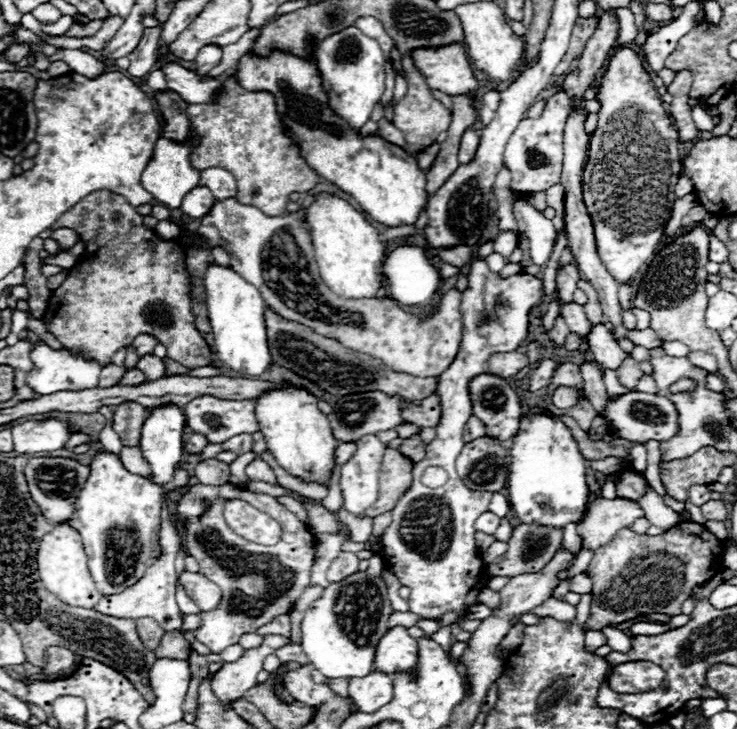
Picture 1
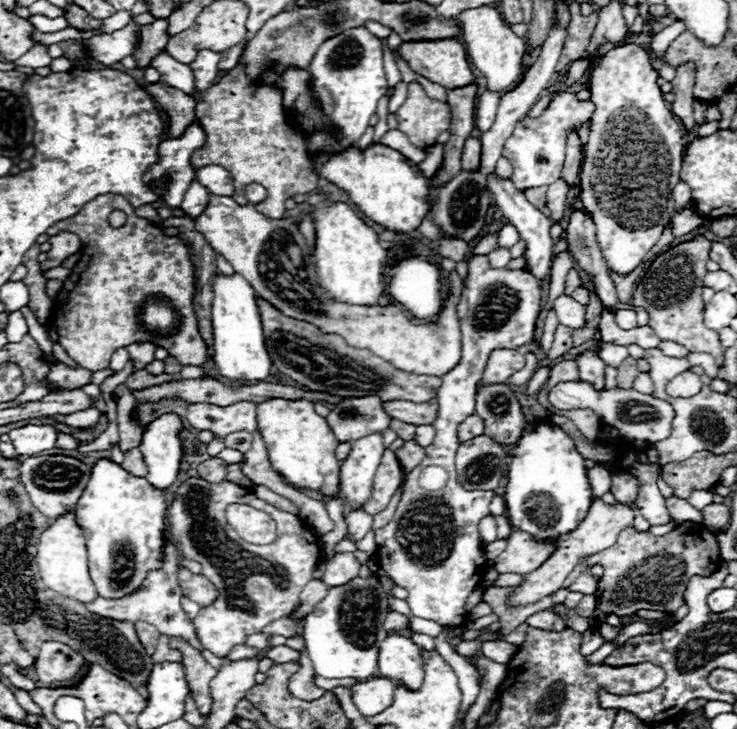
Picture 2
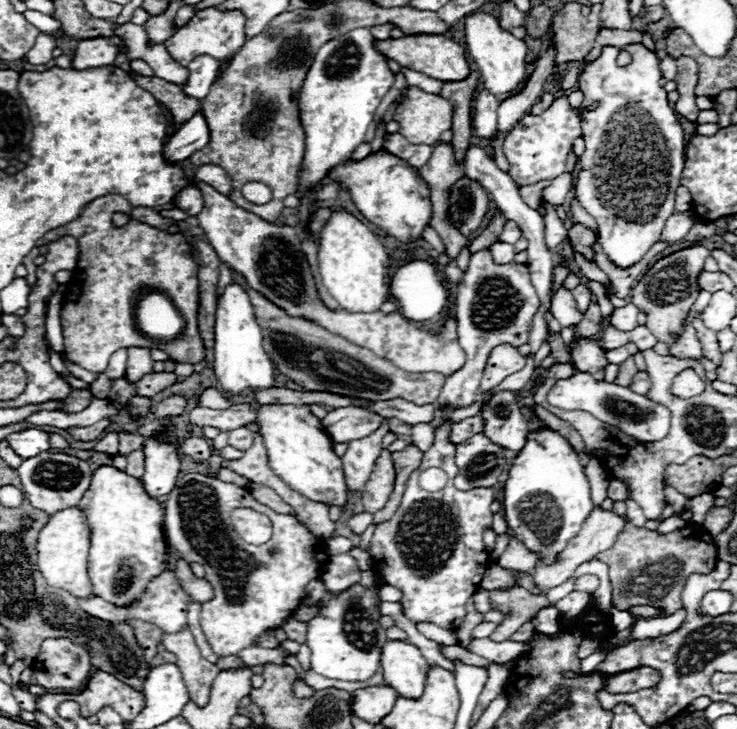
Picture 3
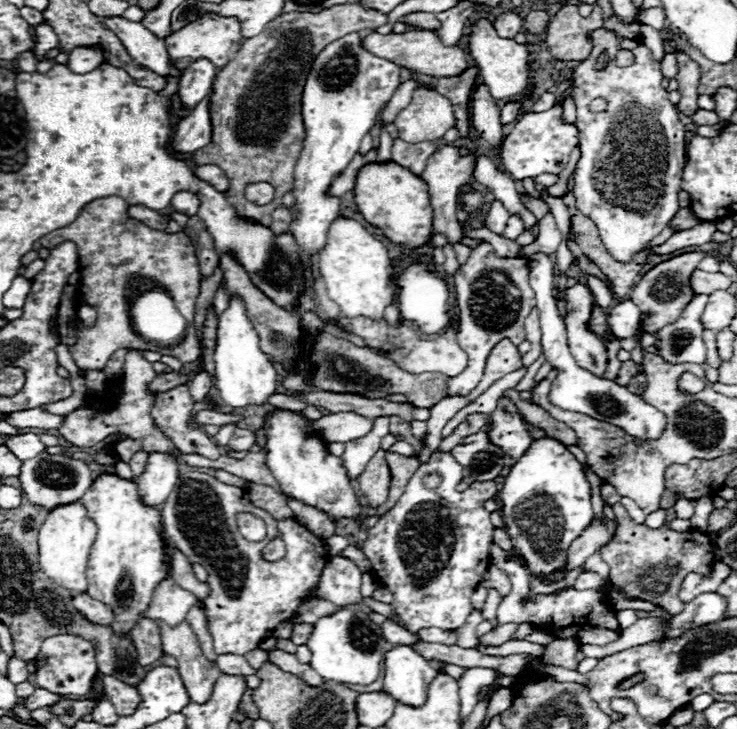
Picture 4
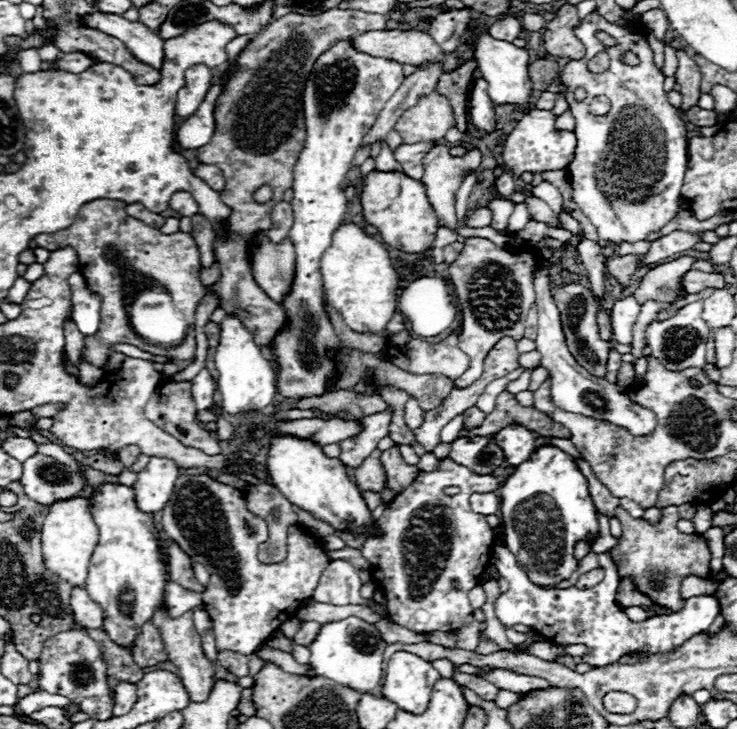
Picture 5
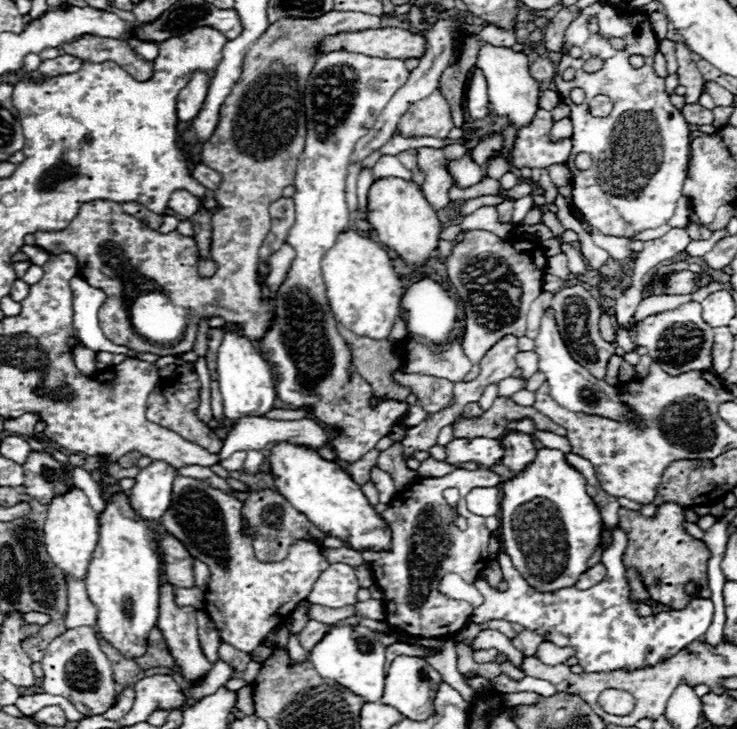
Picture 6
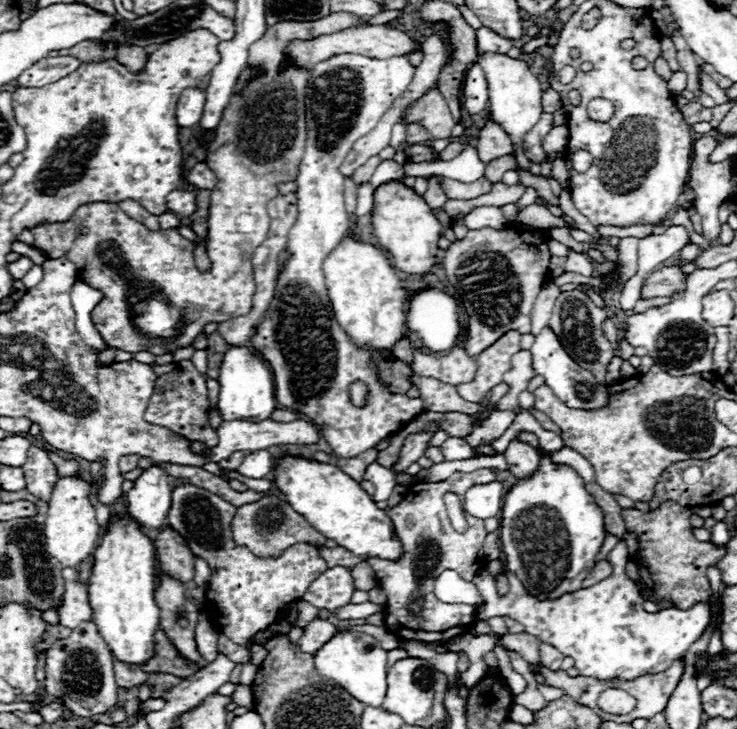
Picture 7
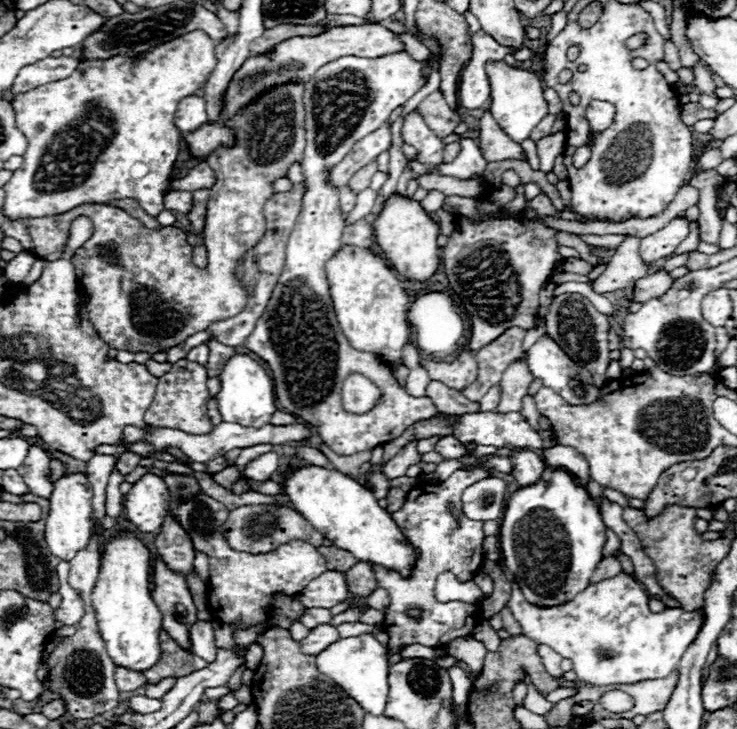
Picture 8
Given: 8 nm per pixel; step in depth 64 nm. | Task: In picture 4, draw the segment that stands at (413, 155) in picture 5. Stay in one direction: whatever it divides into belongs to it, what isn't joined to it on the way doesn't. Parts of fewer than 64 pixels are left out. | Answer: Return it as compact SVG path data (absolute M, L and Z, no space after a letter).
M396 138L392 144L392 158L418 176L424 170L426 160L436 150L436 146L438 146L436 142L432 142L432 144L408 144L408 142Z

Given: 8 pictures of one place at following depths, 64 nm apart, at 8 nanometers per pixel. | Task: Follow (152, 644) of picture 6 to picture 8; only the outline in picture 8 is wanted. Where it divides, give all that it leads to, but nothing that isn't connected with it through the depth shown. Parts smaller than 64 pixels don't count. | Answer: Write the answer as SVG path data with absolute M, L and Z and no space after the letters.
M160 632L160 650L162 650L160 660L144 672L148 682L156 684L168 676L180 678L180 676L186 676L186 674L206 666L206 660L200 660L192 652L180 648L166 632Z

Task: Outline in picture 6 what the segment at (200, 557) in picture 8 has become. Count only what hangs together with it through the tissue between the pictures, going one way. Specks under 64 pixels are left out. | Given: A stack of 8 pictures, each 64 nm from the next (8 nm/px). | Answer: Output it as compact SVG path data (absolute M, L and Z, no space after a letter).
M194 560L194 580L196 580L196 586L206 588L206 584L208 584L208 576L210 576L208 566L202 564L202 562L198 562L198 560Z

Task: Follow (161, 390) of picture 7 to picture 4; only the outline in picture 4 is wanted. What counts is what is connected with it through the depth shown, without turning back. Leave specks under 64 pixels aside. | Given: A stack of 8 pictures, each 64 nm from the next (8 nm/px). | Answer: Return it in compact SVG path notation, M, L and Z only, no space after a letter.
M176 386L168 392L156 394L150 416L160 426L176 448L184 454L200 454L210 460L218 460L220 448L200 430L190 428L186 422L192 416L192 396L186 386Z

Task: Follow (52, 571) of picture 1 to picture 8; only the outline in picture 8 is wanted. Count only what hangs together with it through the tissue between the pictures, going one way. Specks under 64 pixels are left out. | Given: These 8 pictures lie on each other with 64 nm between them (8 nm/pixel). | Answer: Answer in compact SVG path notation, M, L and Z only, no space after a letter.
M66 474L60 480L54 482L54 492L50 496L50 510L46 516L46 542L48 542L48 550L58 556L60 560L70 562L80 550L84 550L92 538L92 530L94 530L94 522L92 522L92 488L88 488L88 480L84 474Z

